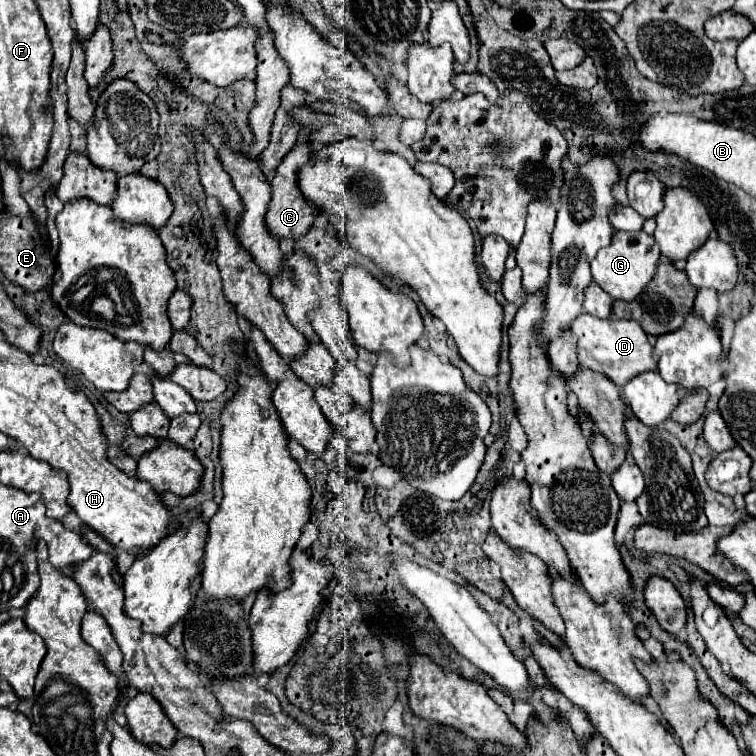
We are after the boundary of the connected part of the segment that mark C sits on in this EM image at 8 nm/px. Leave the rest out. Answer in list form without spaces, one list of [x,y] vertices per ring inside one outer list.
[[[306,146],[302,148],[292,148],[292,152],[280,162],[280,166],[276,168],[276,174],[270,182],[272,186],[272,200],[268,204],[268,214],[266,214],[266,228],[268,232],[278,238],[278,240],[300,240],[302,236],[306,236],[310,232],[310,226],[316,218],[316,210],[304,202],[304,198],[300,196],[298,192],[298,186],[296,186],[296,170],[308,160],[310,156],[310,150]]]

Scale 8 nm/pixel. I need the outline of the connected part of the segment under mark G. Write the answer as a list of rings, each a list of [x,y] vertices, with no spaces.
[[[644,230],[638,232],[614,232],[610,246],[602,248],[592,260],[592,276],[598,286],[602,286],[614,300],[634,300],[642,288],[652,280],[660,258],[660,248],[654,236]]]

